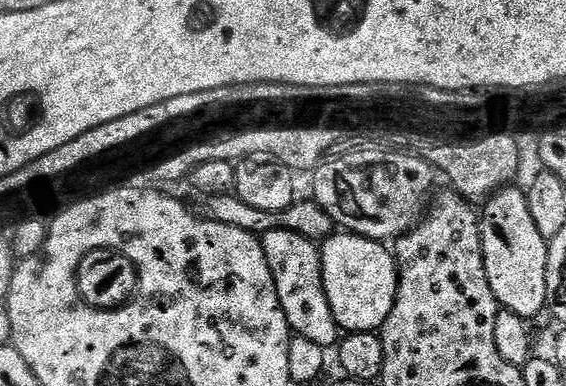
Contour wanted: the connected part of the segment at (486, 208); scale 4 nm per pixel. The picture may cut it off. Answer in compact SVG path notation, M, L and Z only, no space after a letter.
M505 186L481 205L482 253L484 270L488 274L488 286L496 294L499 305L512 314L520 314L533 321L547 307L548 254L550 245L543 238L532 220L522 188Z

